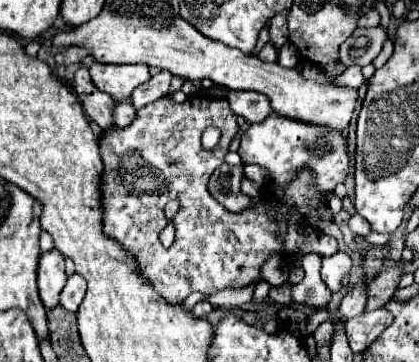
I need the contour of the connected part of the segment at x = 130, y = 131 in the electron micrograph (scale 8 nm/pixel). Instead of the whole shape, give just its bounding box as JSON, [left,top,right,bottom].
[101,97,333,303]

